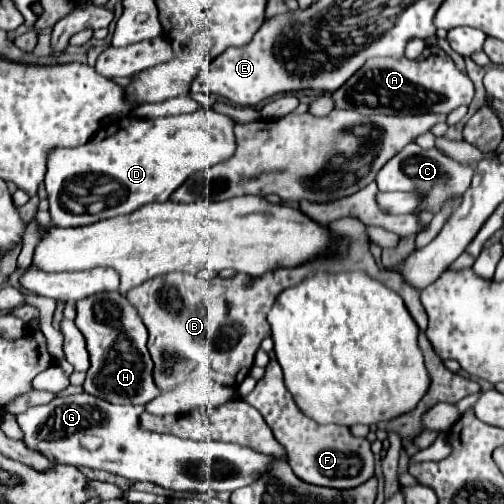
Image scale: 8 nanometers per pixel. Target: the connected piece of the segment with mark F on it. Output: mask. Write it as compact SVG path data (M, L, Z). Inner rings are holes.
M275 359L267 363L263 379L257 381L253 393L247 395L245 401L253 405L263 415L267 425L275 431L275 439L287 449L291 469L301 481L331 489L353 489L373 477L375 463L373 463L371 443L367 439L353 437L347 427L333 423L319 425L309 417L305 417L301 409L295 405L291 393L287 391L281 367Z

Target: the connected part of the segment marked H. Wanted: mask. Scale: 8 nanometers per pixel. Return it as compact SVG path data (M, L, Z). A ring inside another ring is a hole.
M115 291L115 293L95 293L95 297L87 297L87 299L77 301L75 309L77 309L75 325L83 333L83 337L87 341L87 351L89 351L89 357L91 357L91 367L87 371L87 379L83 383L83 389L87 393L99 397L99 399L119 403L119 405L145 405L151 399L155 399L161 391L155 387L153 377L151 377L153 361L151 361L149 351L145 347L147 329L145 329L141 317L137 315L137 309L127 301L127 297L121 295L119 291Z

